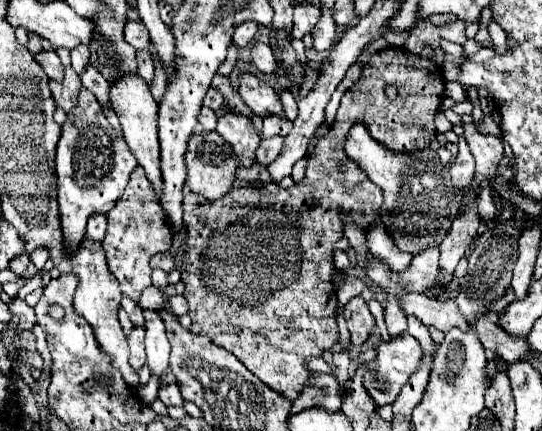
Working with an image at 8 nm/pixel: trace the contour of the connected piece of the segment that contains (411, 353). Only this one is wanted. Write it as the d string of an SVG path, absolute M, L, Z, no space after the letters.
M401 334L377 348L377 370L363 374L363 386L377 406L393 404L403 384L423 362L423 348L411 334Z

